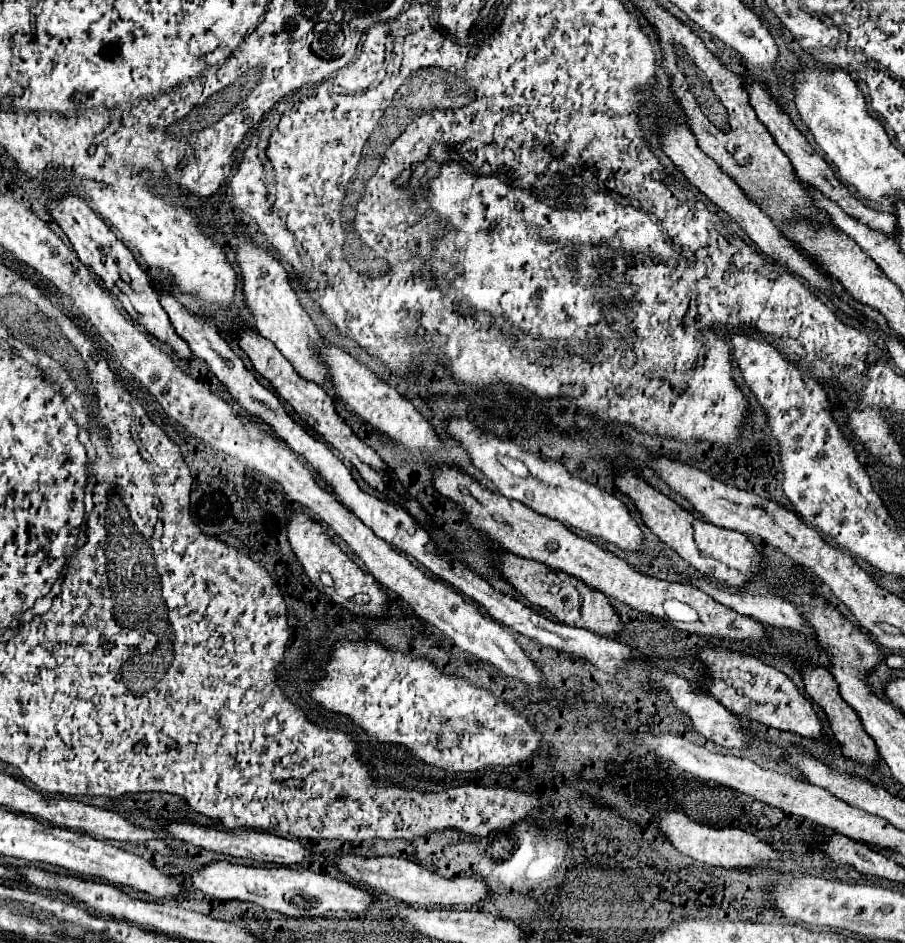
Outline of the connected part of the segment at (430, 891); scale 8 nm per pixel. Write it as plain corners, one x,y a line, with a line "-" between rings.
340,854
340,872
344,872
352,882
364,884
376,892
388,894
394,900
416,904
416,906
438,906
438,908
454,908
454,906
476,906
478,902
490,896
490,888
484,880
478,878
442,878
440,874
428,872
426,868
404,860
404,858
358,858
352,854

